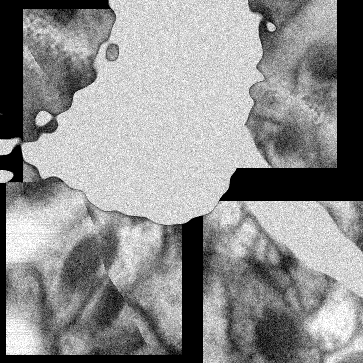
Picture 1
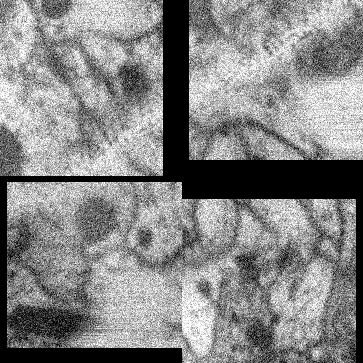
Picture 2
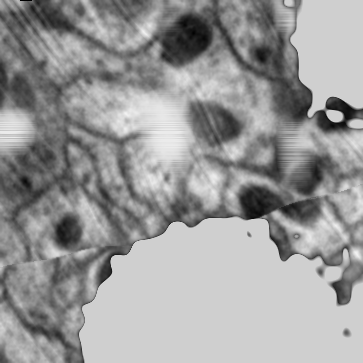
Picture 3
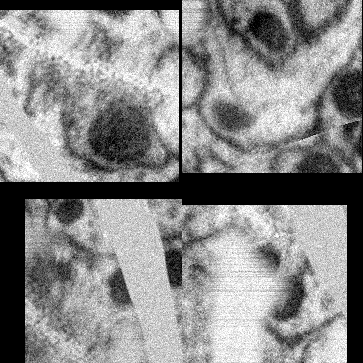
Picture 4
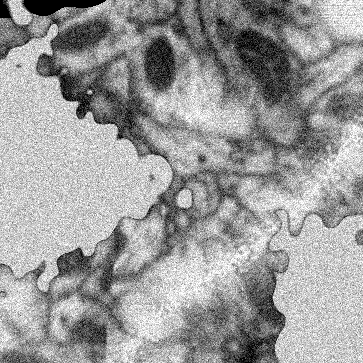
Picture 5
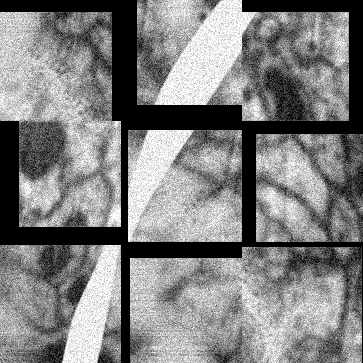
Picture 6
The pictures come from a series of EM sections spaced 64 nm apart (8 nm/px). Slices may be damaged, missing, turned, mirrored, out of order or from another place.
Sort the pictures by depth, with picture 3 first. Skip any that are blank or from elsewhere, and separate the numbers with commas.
3, 4, 1, 5, 2, 6

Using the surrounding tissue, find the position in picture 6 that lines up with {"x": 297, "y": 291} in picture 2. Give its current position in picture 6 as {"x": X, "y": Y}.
{"x": 311, "y": 287}

